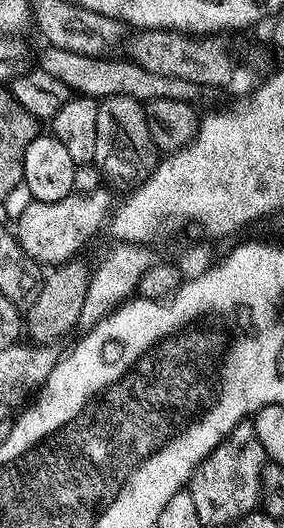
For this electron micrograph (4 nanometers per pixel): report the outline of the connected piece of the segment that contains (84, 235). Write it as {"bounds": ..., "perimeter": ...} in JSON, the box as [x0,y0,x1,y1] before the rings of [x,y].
{"bounds":[16,187,111,267],"perimeter":[[[100,187],[91,193],[69,193],[64,199],[56,203],[44,203],[43,201],[31,200],[28,207],[24,207],[24,215],[16,218],[16,236],[20,247],[32,260],[41,263],[46,267],[57,267],[73,258],[86,245],[86,240],[103,225],[108,217],[108,210],[111,208],[110,197],[105,193],[105,188]]]}

